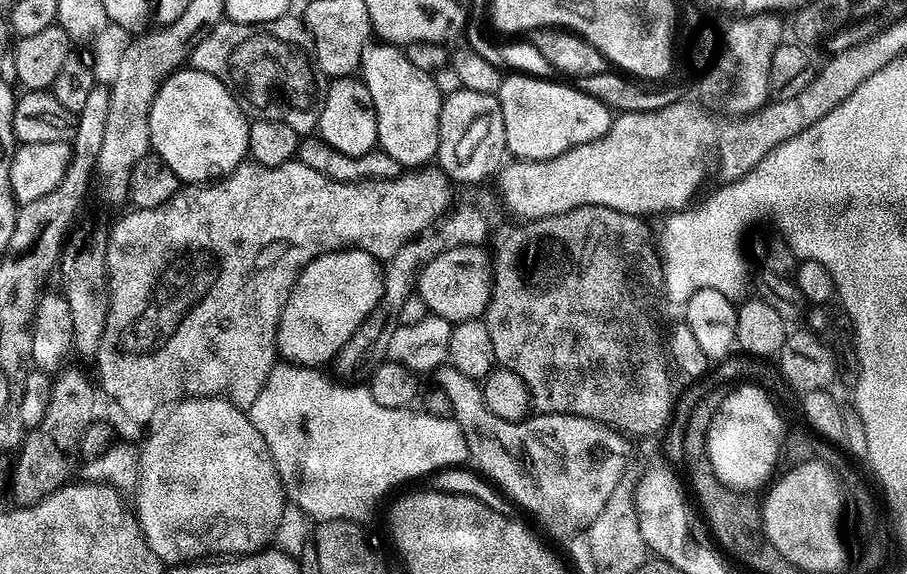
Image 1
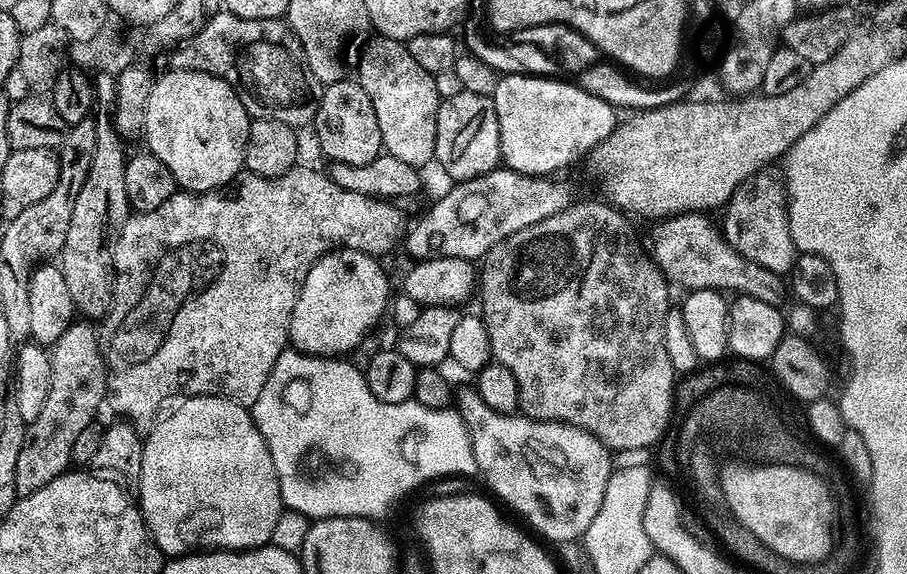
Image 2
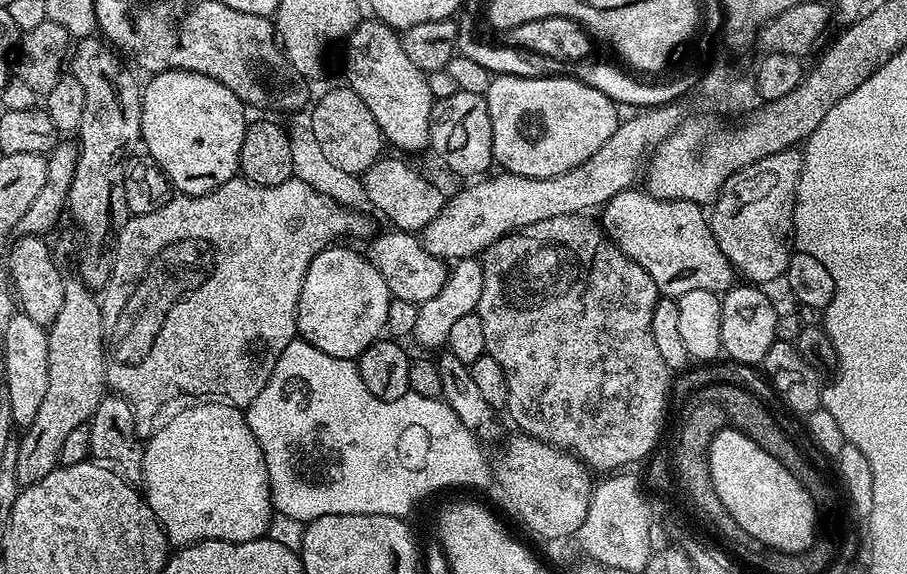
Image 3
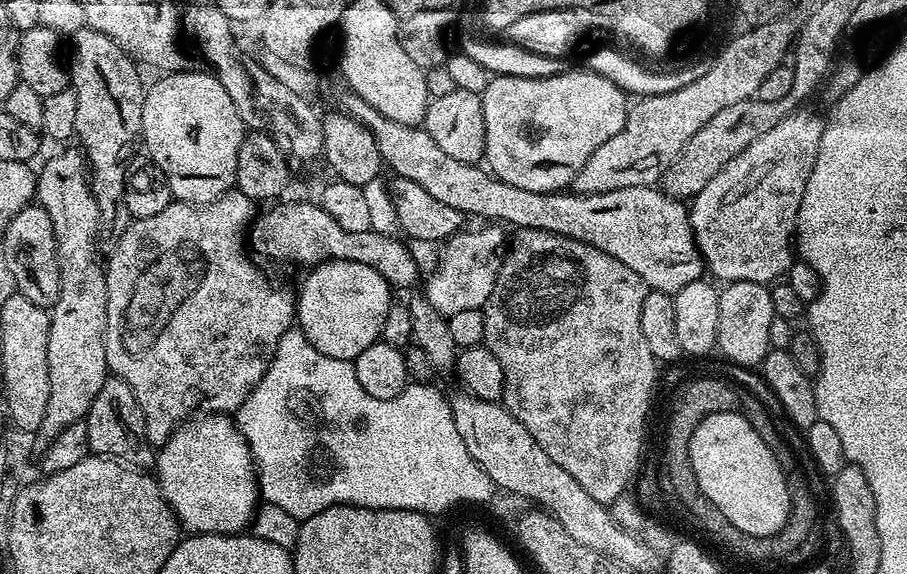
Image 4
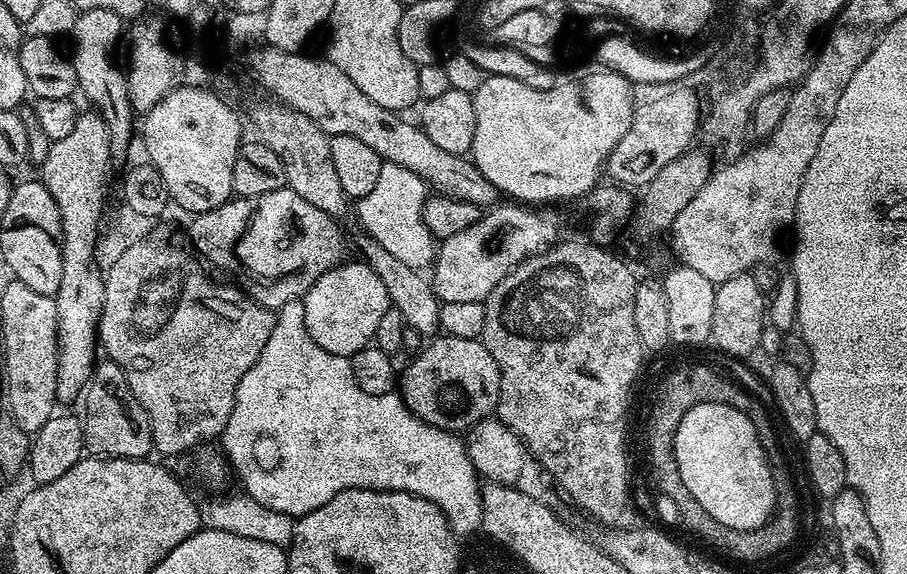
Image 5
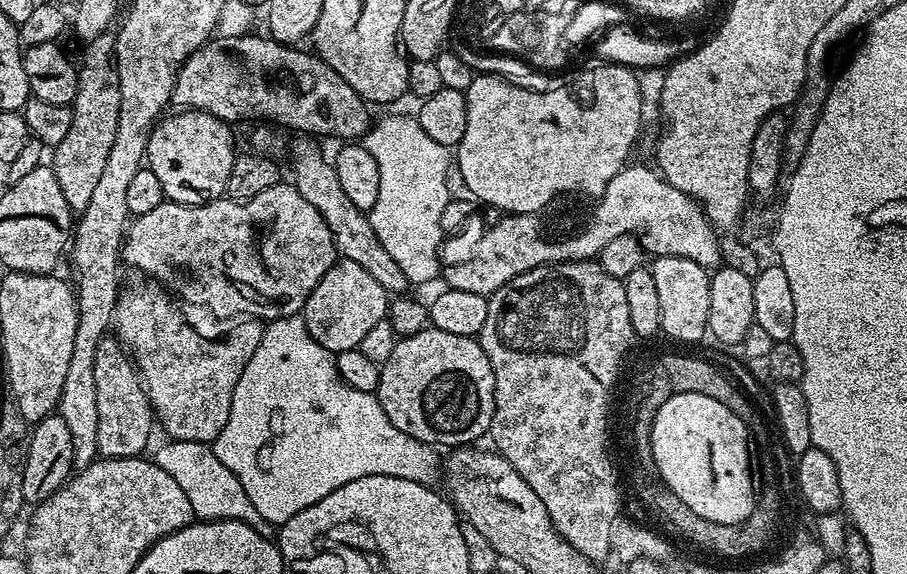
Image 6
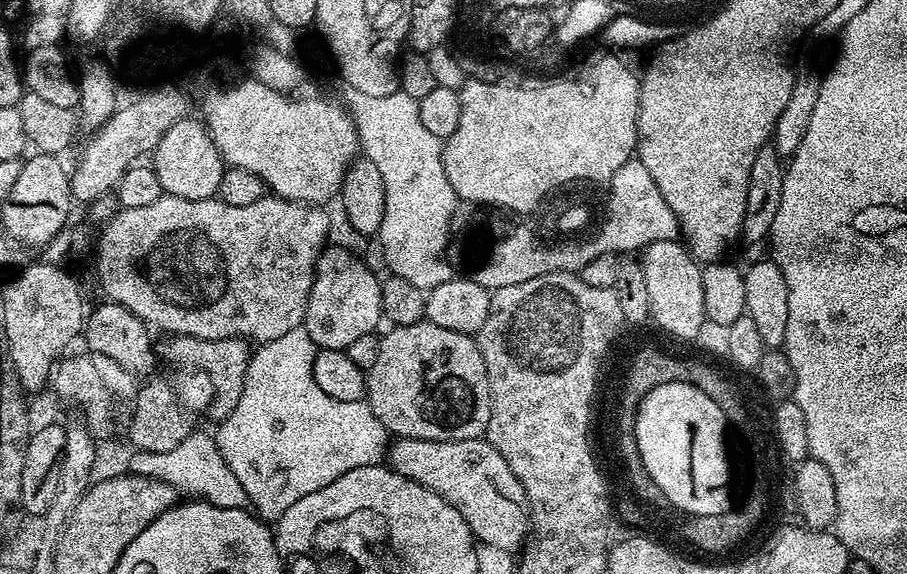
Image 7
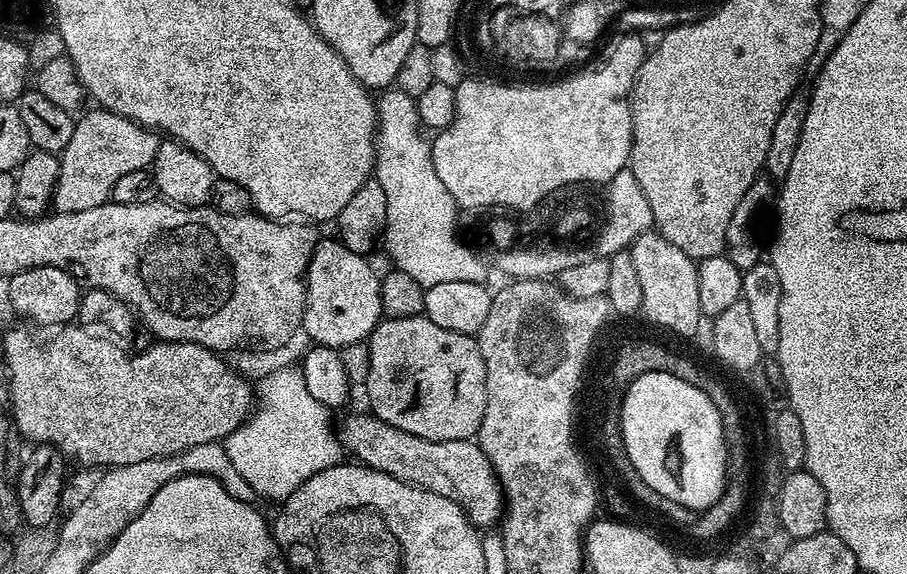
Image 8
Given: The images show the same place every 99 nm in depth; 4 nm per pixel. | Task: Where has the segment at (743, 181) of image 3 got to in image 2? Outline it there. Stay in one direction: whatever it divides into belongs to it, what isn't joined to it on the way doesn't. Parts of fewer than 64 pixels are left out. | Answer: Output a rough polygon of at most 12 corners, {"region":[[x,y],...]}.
{"region":[[776,184],[727,205],[722,235],[780,273],[798,253]]}

